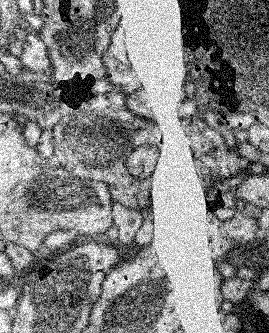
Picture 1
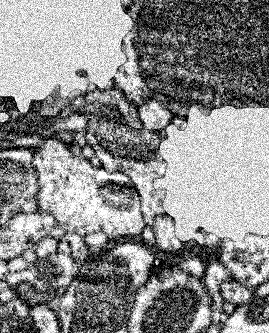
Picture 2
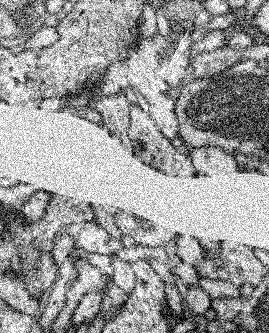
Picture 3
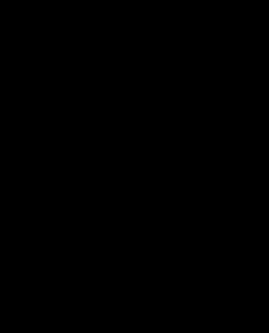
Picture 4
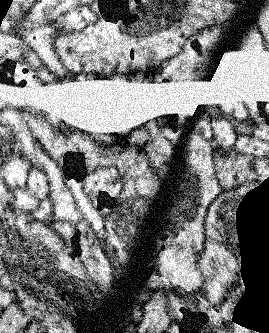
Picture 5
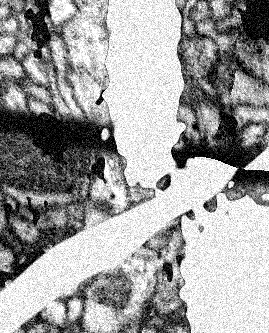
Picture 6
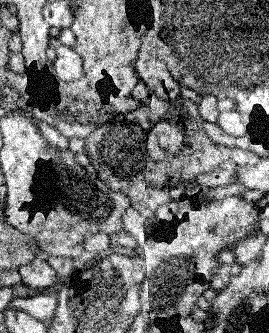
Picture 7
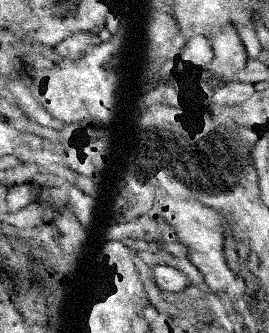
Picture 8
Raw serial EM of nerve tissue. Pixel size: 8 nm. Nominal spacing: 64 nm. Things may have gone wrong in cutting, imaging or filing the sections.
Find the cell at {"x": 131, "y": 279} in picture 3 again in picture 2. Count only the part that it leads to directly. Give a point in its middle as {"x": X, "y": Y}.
{"x": 156, "y": 119}

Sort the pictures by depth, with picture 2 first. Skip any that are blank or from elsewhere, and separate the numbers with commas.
2, 1, 7, 5, 8, 6, 3

